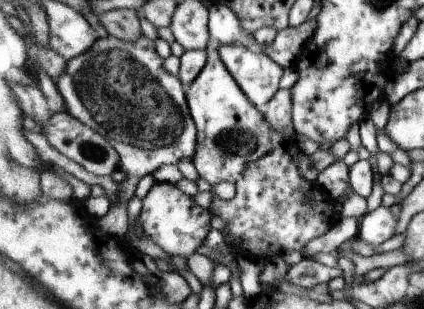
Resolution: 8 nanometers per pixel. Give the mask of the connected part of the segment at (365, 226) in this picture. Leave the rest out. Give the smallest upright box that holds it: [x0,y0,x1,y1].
[358,206,399,248]

